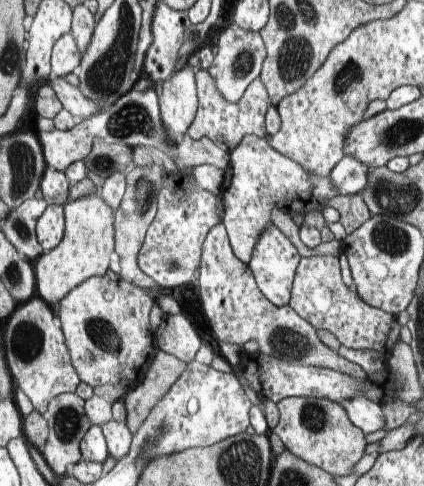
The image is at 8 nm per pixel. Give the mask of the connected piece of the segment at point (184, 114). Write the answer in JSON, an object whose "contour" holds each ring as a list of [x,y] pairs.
{"contour":[[[186,63],[167,80],[157,83],[160,115],[170,141],[177,145],[186,135],[198,111],[198,89],[194,69]]]}

